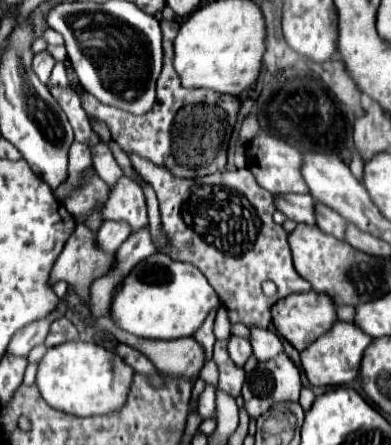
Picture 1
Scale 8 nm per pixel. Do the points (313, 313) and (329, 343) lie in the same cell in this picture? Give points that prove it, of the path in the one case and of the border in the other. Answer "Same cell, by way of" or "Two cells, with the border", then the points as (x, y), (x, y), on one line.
Two cells, with the border (300, 353), (306, 351), (308, 346), (313, 344), (319, 337), (330, 333), (333, 325), (339, 321)

